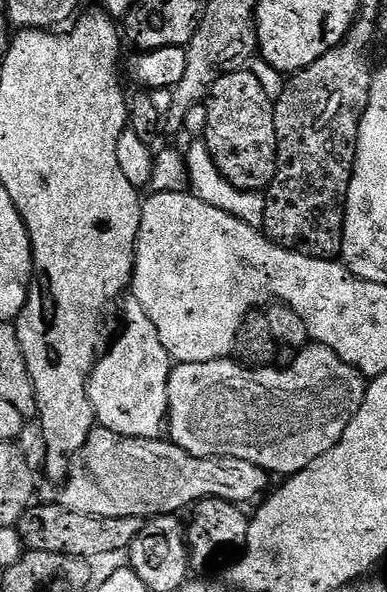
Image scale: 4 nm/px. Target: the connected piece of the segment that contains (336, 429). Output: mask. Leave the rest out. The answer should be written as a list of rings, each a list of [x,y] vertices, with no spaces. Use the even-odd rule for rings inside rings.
[[[307,345],[296,355],[299,356],[288,365],[287,371],[278,371],[278,366],[275,365],[264,365],[262,367],[244,365],[231,357],[218,359],[217,361],[201,361],[200,363],[175,363],[171,368],[171,375],[167,379],[166,422],[169,424],[169,431],[171,427],[170,442],[178,443],[188,449],[194,448],[193,454],[202,459],[249,461],[253,465],[265,469],[272,476],[279,475],[278,477],[296,475],[301,469],[313,465],[313,461],[317,461],[317,457],[321,457],[321,453],[329,453],[329,449],[333,449],[333,445],[337,445],[337,441],[341,441],[349,421],[353,421],[357,409],[361,409],[361,401],[367,392],[368,380],[356,367],[351,367],[345,361],[341,361],[341,357],[337,357],[337,353],[333,353],[328,347]]]

